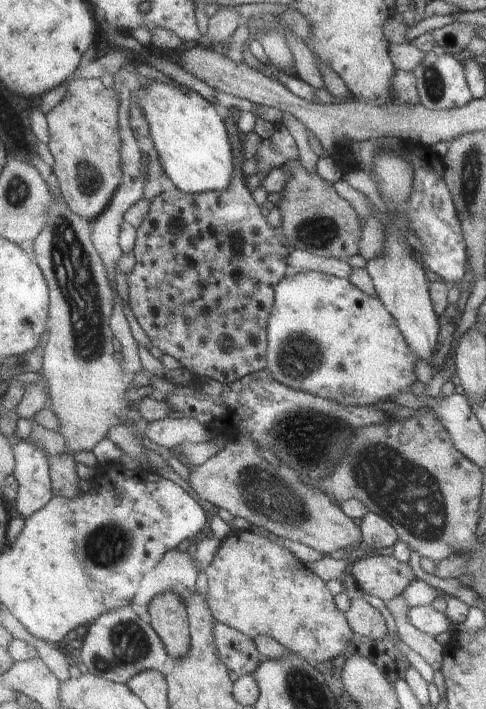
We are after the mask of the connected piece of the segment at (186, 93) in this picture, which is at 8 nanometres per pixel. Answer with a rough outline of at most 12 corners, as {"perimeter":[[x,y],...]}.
{"perimeter":[[146,79],[163,169],[187,194],[229,190],[235,154],[214,104]]}

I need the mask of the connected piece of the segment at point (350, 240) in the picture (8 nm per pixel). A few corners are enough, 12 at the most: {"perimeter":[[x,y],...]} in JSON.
{"perimeter":[[299,160],[277,206],[285,243],[359,255],[355,208]]}

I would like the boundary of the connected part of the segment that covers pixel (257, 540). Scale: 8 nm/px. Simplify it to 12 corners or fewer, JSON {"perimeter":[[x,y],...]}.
{"perimeter":[[259,528],[205,568],[219,623],[311,664],[355,633],[329,585]]}

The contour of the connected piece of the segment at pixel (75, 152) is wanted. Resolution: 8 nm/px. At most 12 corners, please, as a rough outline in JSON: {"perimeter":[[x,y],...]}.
{"perimeter":[[73,80],[46,115],[61,195],[90,222],[123,179],[120,98]]}

